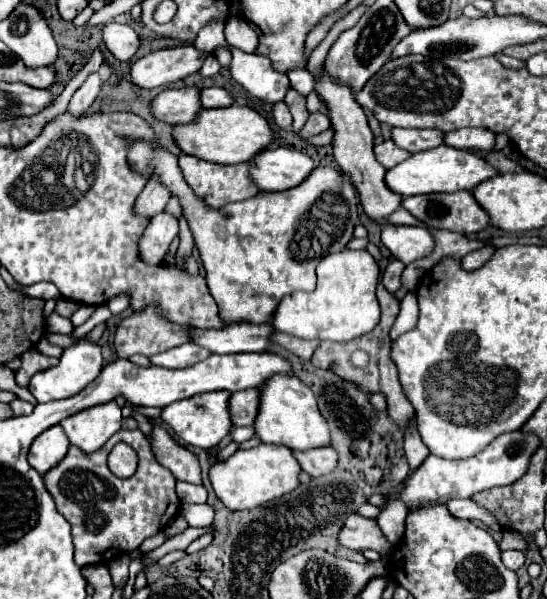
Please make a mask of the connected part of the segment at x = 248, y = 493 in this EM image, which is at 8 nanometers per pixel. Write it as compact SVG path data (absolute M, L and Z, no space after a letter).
M260 444L250 450L238 450L228 460L218 460L210 466L208 478L218 499L232 510L256 508L272 498L280 498L298 484L300 464L292 456L292 450L286 446Z

